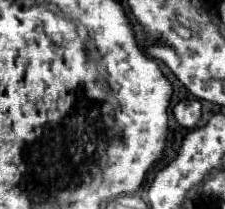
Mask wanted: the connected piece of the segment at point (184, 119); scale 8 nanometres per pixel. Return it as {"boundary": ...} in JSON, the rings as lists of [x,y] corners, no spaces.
{"boundary":[[[195,99],[195,109],[193,109],[193,101],[181,101],[175,105],[173,115],[181,127],[191,129],[201,119],[201,103]]]}

